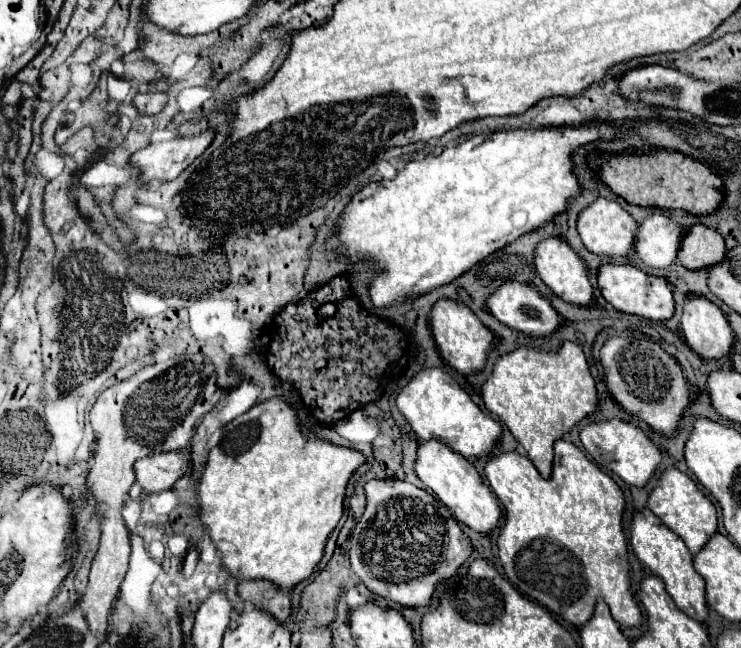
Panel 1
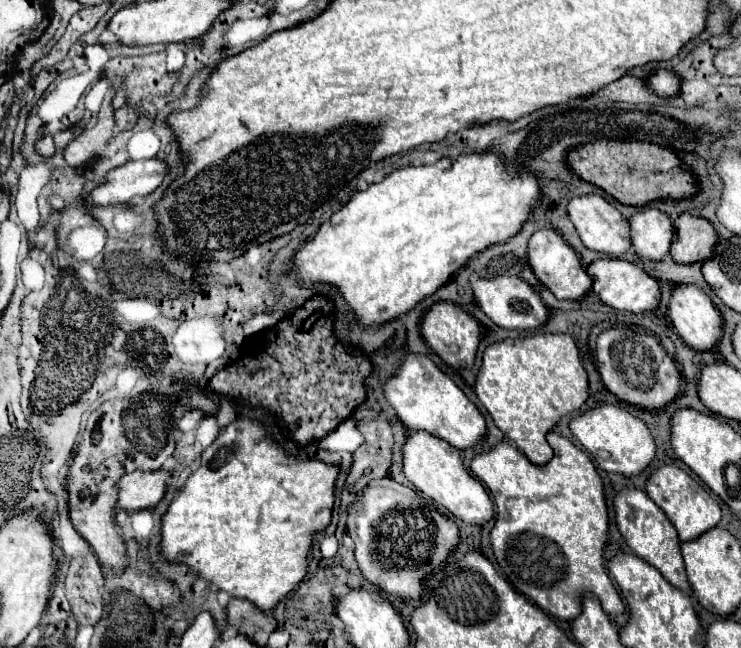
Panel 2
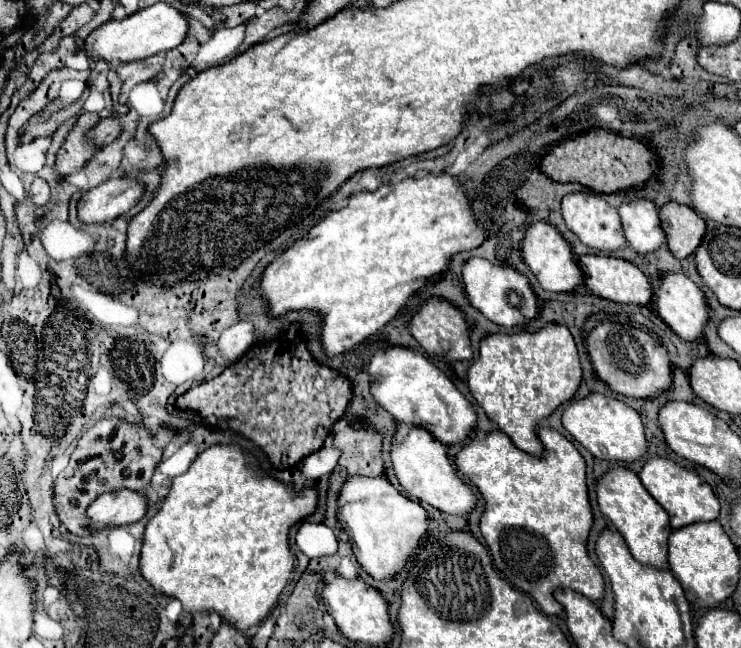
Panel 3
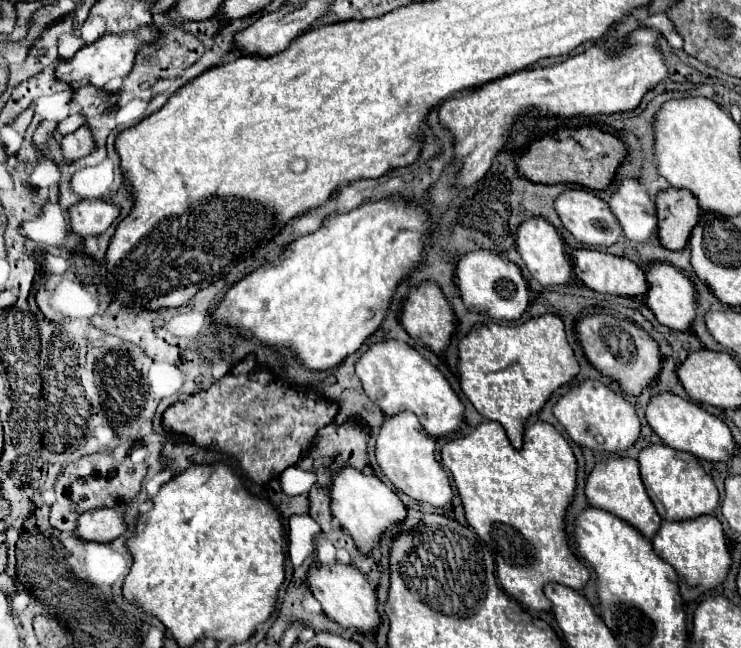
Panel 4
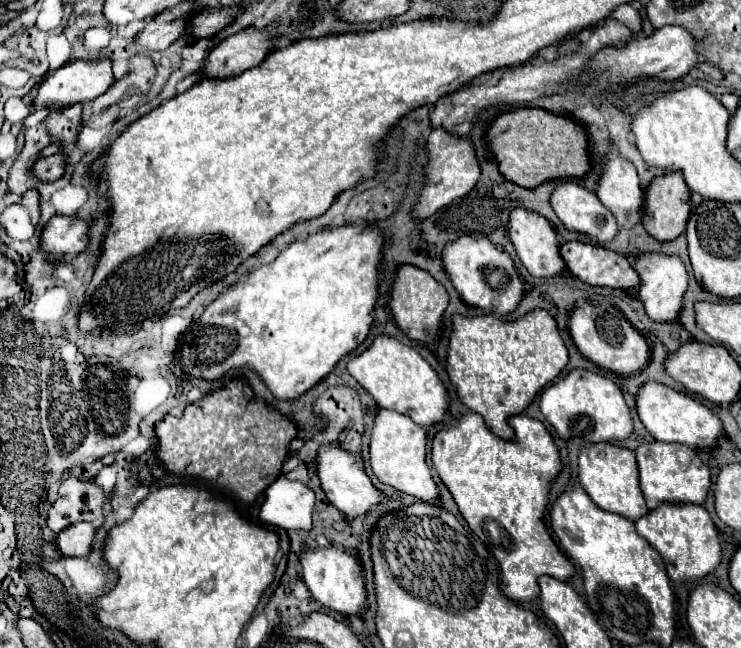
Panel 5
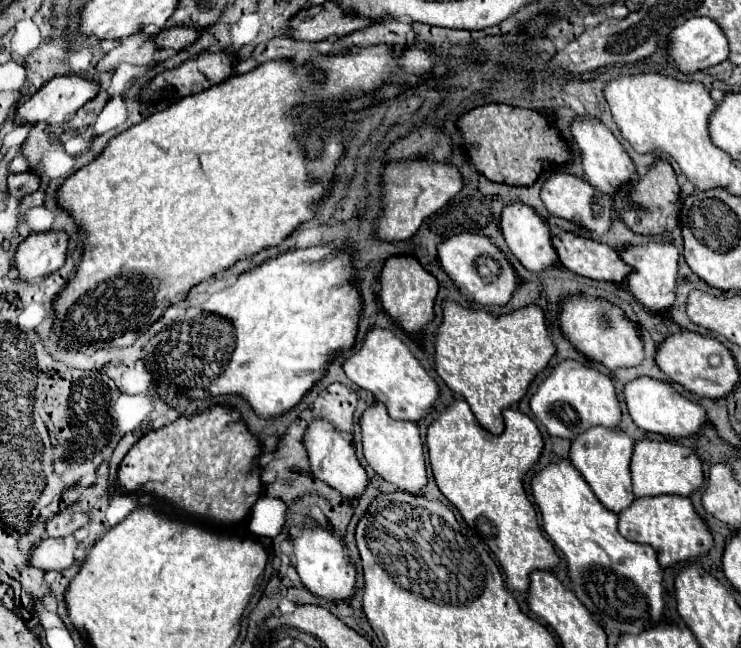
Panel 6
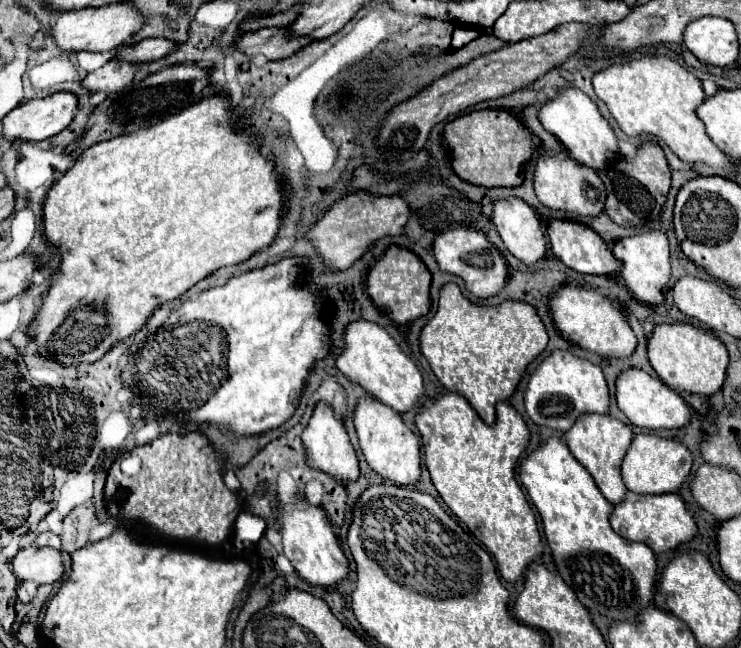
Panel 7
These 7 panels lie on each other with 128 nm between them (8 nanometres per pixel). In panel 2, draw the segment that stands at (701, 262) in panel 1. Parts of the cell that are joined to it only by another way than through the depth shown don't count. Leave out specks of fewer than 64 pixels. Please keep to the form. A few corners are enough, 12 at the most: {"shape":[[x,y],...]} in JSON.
{"shape":[[684,212],[674,222],[670,256],[692,264],[712,258],[716,230]]}

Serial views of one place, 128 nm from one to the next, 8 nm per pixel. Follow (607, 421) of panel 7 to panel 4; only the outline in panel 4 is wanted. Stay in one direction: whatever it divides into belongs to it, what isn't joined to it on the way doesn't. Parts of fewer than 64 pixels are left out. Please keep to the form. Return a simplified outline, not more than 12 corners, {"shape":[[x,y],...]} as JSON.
{"shape":[[600,458],[586,478],[592,506],[646,538],[662,518],[638,462]]}

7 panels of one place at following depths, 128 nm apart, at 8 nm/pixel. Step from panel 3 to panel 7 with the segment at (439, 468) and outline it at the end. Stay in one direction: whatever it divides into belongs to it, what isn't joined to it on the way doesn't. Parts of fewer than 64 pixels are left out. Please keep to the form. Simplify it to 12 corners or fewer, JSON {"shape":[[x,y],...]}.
{"shape":[[358,398],[368,466],[398,486],[420,478],[420,442],[400,414]]}

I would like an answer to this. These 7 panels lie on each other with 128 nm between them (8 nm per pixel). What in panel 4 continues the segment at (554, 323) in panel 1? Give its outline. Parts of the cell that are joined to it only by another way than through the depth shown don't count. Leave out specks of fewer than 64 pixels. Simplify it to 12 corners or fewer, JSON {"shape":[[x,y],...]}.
{"shape":[[488,248],[460,256],[472,312],[518,320],[530,292],[520,268]]}

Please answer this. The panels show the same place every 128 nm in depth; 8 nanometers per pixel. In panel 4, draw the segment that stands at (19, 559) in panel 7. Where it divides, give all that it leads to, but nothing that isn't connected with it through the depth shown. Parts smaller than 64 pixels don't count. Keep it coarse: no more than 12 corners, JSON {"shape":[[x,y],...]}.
{"shape":[[122,508],[84,512],[74,534],[112,542],[126,530]]}

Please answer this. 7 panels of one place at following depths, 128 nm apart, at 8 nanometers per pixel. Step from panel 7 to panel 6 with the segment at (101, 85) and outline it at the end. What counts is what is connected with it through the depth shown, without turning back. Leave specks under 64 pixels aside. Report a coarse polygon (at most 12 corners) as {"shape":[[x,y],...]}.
{"shape":[[134,34],[108,52],[100,74],[114,74],[120,64],[148,66],[156,52],[152,36]]}

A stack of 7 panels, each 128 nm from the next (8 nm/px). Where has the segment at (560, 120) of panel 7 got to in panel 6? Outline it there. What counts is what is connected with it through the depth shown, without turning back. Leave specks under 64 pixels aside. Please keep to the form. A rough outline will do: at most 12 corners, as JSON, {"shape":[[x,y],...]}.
{"shape":[[596,116],[570,132],[584,178],[612,198],[638,178],[632,158]]}

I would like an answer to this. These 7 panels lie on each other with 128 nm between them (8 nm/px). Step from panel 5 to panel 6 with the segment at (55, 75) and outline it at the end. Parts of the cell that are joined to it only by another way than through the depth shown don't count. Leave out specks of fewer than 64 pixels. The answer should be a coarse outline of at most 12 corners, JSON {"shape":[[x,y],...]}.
{"shape":[[80,76],[46,82],[14,124],[64,124],[98,92]]}

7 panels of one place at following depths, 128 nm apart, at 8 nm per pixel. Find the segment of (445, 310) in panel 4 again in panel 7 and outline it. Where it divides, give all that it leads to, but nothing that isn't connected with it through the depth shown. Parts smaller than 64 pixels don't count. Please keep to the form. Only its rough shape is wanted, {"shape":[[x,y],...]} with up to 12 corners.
{"shape":[[390,246],[368,270],[366,292],[394,322],[430,310],[430,272]]}

